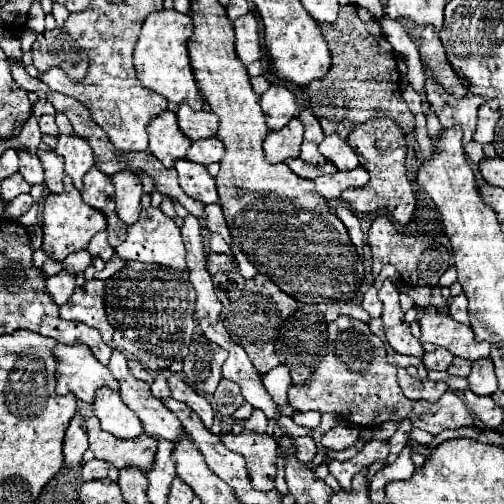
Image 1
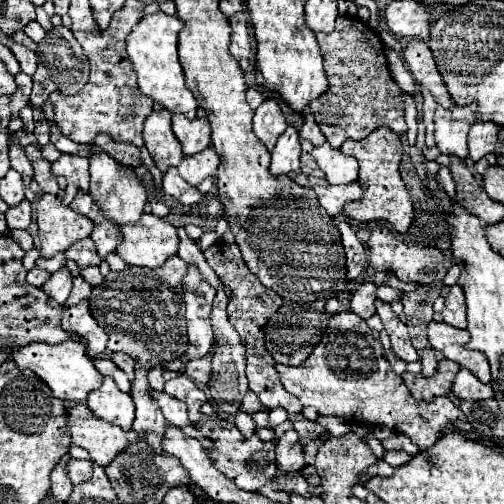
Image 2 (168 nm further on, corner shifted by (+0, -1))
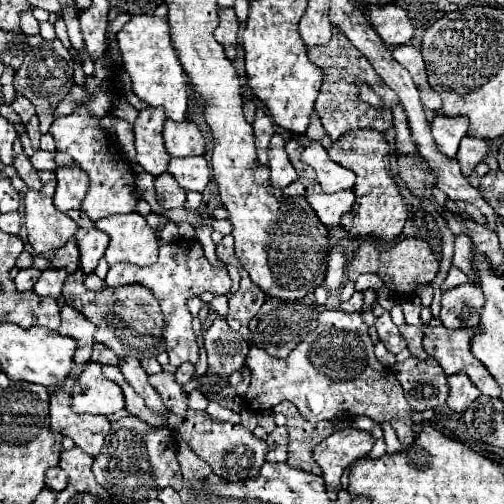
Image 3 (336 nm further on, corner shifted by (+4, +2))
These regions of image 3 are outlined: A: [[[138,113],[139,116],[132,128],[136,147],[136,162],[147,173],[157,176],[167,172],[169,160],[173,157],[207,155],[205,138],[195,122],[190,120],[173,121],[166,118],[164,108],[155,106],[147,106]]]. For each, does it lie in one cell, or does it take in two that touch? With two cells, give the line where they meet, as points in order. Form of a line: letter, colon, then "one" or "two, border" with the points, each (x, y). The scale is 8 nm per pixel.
A: two, border (166, 118), (163, 122), (162, 138), (164, 147), (172, 157)

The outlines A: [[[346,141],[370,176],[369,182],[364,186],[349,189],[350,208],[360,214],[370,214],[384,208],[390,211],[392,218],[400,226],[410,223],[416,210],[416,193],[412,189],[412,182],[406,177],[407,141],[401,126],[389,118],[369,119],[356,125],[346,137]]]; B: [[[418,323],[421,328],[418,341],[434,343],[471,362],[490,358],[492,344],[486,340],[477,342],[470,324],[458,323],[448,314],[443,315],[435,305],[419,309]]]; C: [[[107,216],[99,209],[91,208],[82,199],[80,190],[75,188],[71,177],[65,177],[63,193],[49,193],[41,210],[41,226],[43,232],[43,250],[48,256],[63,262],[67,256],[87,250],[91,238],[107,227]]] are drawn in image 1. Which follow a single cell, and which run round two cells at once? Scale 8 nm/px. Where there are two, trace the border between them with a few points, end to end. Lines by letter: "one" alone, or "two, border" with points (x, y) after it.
A: one
B: one
C: one

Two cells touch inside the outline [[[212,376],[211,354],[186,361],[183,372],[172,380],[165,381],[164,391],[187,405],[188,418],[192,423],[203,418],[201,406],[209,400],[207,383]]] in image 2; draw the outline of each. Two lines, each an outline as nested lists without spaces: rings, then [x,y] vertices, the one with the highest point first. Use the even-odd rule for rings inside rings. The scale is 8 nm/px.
[[[206,354],[199,359],[191,359],[186,361],[183,372],[188,378],[195,381],[196,386],[207,390],[207,383],[210,382],[212,376],[212,359],[211,354]]]
[[[182,372],[176,378],[165,381],[164,391],[169,396],[177,398],[177,400],[187,405],[188,418],[192,423],[198,422],[199,419],[203,418],[201,406],[209,400],[207,390],[196,386],[195,381],[188,378],[186,373]]]

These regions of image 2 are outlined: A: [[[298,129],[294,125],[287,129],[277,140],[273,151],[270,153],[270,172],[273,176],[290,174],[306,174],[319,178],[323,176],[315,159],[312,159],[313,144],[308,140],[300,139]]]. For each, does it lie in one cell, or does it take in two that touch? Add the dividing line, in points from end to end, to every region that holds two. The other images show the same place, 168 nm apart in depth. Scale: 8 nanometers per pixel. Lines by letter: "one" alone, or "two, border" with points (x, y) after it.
A: two, border (300, 139), (299, 169), (301, 172)

